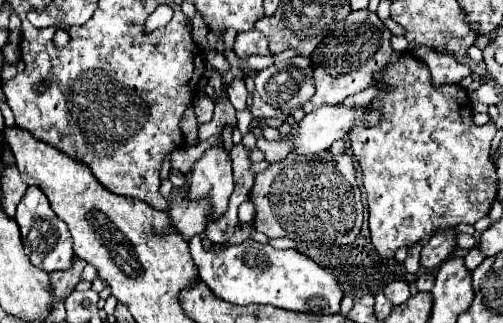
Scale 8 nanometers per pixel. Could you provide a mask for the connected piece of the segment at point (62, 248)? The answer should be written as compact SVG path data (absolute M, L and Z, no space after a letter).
M28 186L22 202L16 208L16 218L22 232L22 242L24 250L30 258L30 262L44 270L44 272L56 272L56 270L70 270L74 262L74 252L72 252L72 238L66 228L66 224L52 212L46 196L38 186Z

